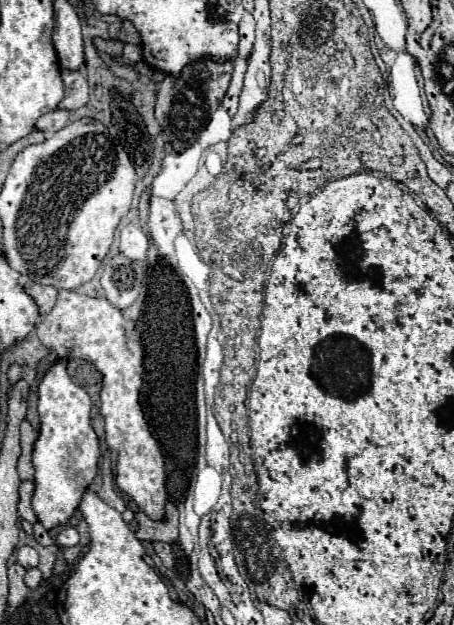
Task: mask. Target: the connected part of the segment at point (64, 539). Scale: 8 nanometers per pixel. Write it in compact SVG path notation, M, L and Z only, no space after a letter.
M64 529L56 539L56 545L60 545L60 547L74 547L74 545L78 545L78 541L80 541L80 535L78 535L78 531L76 529Z

